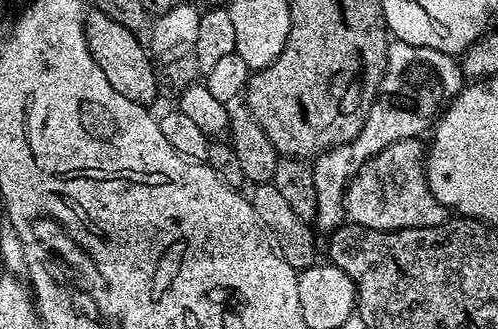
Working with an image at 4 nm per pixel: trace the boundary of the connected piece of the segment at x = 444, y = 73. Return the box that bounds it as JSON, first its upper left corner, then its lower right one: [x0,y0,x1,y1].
[311,40,464,231]

